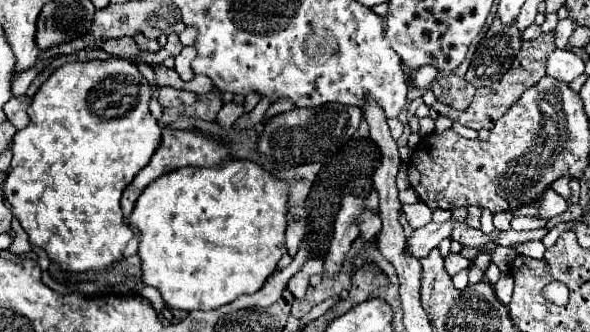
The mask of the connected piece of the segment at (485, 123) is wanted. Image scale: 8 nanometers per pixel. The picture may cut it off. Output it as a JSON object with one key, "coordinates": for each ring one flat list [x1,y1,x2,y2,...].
{"coordinates":[[551,31,551,33,541,33,541,35,539,35,537,39,533,39,533,41,523,41,523,47,521,47,519,55,515,57,511,69,509,69,499,81,495,81,493,85,477,89,473,101,469,103,469,107,467,107,465,111,451,109,449,105,443,105,443,103,435,103,435,105,431,105,431,117,433,117,433,119,437,119,437,117,449,117,449,119,459,121,461,125,471,127,471,129,475,129,475,131,479,131,479,129,493,129,495,121,497,121,499,117,503,117,503,113,509,111,509,109,515,105,515,101,521,97,521,93,523,93,525,89,529,89,535,81,539,81,539,79,545,75,545,63,547,63,549,55,551,55,555,49,557,49,557,47,555,47,555,33,553,33,553,31]]}

